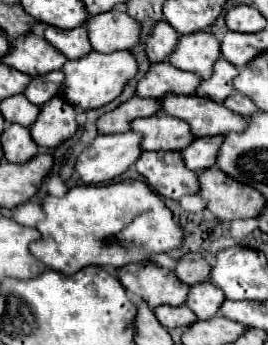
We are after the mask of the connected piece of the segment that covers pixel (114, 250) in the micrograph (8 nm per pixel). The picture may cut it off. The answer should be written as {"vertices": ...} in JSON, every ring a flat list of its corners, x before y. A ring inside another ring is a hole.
{"vertices":[[121,181,121,183,109,183,109,185,79,185,79,187,73,187,61,199,47,195,43,199,43,209,47,217,45,221,37,225,43,239,37,243,31,243,29,249,39,261,43,261,47,267,63,275,75,275,79,269,87,265,121,269,129,263,145,263,145,261,151,261,151,257,157,253,167,253,171,249,181,247,185,241,181,225,173,221,173,213,165,207,161,197,151,187,145,185,145,181,131,181,131,183]]}

